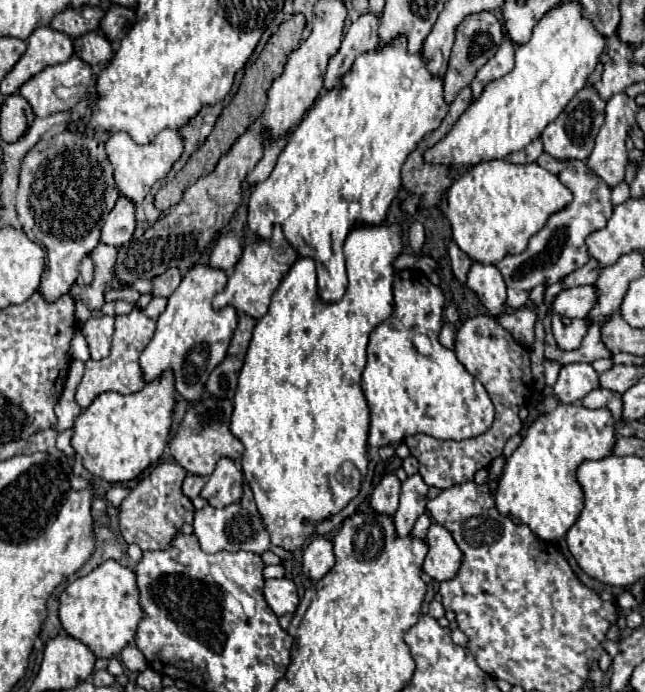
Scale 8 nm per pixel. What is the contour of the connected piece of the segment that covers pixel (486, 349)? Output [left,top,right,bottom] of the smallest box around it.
[406,315,532,489]

